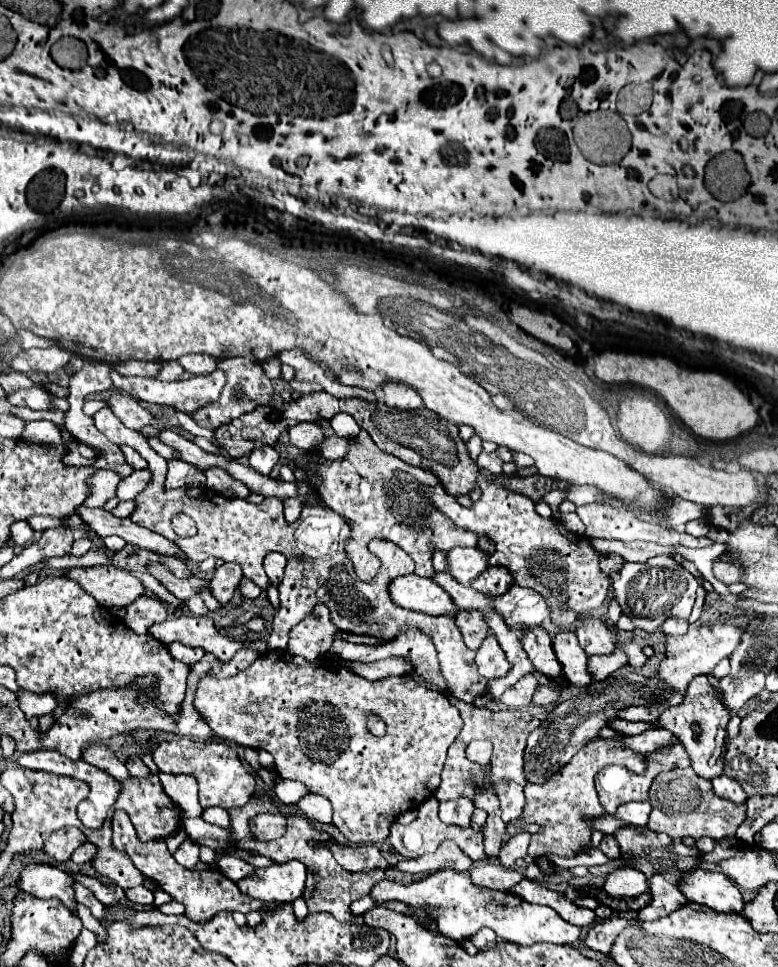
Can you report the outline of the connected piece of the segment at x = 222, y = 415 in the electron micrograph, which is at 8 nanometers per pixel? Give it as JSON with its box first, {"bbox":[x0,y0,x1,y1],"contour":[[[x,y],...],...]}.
{"bbox":[191,357,273,429],"contour":[[[229,357],[229,359],[219,359],[219,369],[227,373],[227,383],[221,391],[221,399],[217,399],[211,405],[205,405],[205,411],[195,411],[191,417],[197,425],[207,427],[207,429],[217,429],[219,425],[231,423],[233,419],[241,417],[243,413],[251,413],[257,405],[269,403],[273,399],[273,387],[271,379],[263,373],[261,365],[255,363],[253,359],[247,357]]]}

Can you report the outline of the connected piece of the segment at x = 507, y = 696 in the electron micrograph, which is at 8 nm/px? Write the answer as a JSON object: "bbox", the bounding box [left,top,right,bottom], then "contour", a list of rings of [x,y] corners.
{"bbox":[500,675,539,709],"contour":[[[525,675],[502,694],[500,701],[511,709],[525,708],[531,703],[537,685],[539,681],[535,679],[535,675]]]}

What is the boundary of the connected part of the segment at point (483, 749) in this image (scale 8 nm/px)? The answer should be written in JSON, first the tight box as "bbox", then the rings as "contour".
{"bbox":[467,741,491,771],"contour":[[[471,741],[467,745],[467,759],[473,763],[481,763],[489,771],[489,759],[491,759],[491,743],[485,741]]]}

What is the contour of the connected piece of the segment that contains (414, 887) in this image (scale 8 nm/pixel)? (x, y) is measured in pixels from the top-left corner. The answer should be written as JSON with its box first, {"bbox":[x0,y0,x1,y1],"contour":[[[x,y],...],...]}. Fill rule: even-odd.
{"bbox":[371,869,581,945],"contour":[[[451,869],[437,871],[435,875],[429,875],[427,879],[419,883],[411,883],[411,885],[401,885],[391,879],[381,881],[373,887],[371,897],[377,903],[399,899],[403,903],[427,903],[427,907],[439,907],[439,915],[435,915],[437,931],[455,941],[469,939],[483,927],[493,929],[499,939],[505,939],[517,945],[531,945],[537,941],[577,945],[577,939],[581,935],[581,927],[563,921],[551,907],[531,905],[523,901],[521,897],[517,897],[515,893],[503,893],[503,891],[493,891],[487,887],[473,885],[469,875],[463,875]]]}

